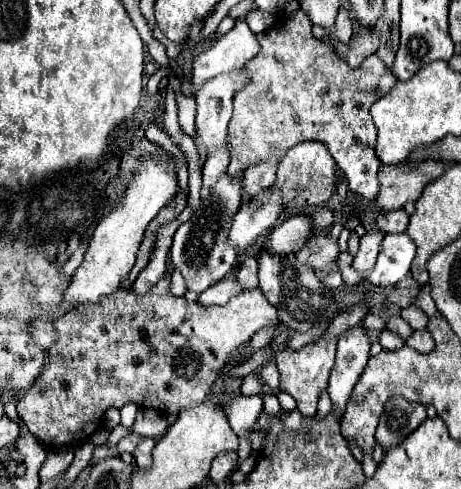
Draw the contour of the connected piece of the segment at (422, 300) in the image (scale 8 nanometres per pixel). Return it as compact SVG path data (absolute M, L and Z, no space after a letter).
M424 286L424 288L420 290L420 294L414 298L412 304L414 304L416 308L424 310L426 316L432 316L432 312L436 312L436 304L434 304L434 300L432 300L432 296L430 296L430 286Z

